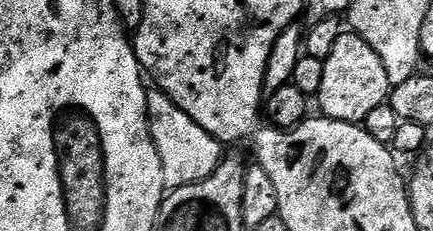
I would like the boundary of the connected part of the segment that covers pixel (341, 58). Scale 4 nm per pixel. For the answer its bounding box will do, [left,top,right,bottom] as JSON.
[317,33,393,124]

